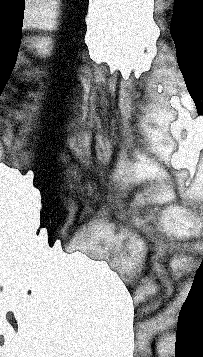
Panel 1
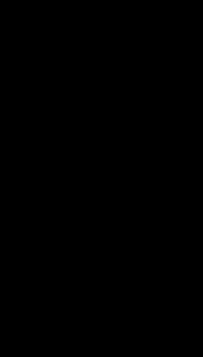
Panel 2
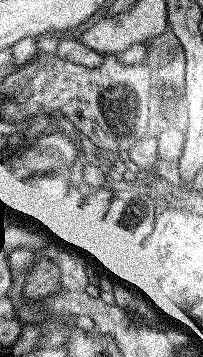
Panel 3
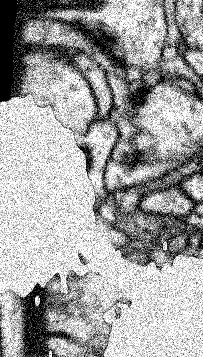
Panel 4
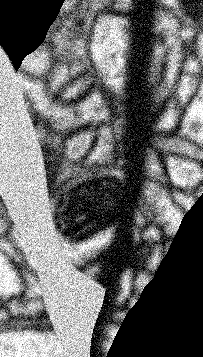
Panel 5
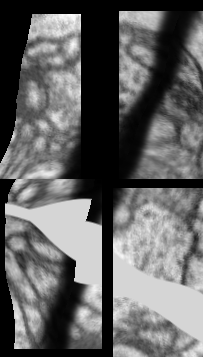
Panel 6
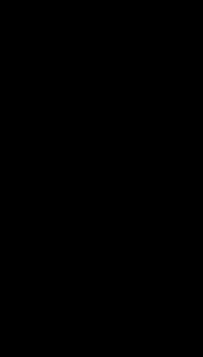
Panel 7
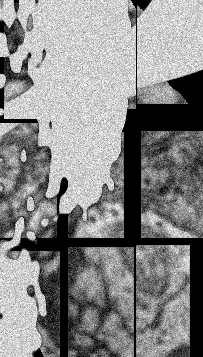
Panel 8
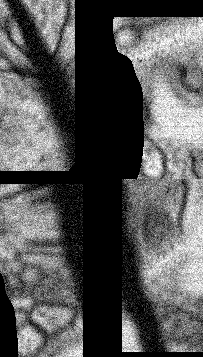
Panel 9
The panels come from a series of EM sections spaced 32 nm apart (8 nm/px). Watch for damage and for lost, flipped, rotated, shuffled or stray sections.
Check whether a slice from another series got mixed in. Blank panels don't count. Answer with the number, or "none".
8

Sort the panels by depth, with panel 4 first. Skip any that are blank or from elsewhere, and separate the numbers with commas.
4, 9, 6, 3, 1, 5

